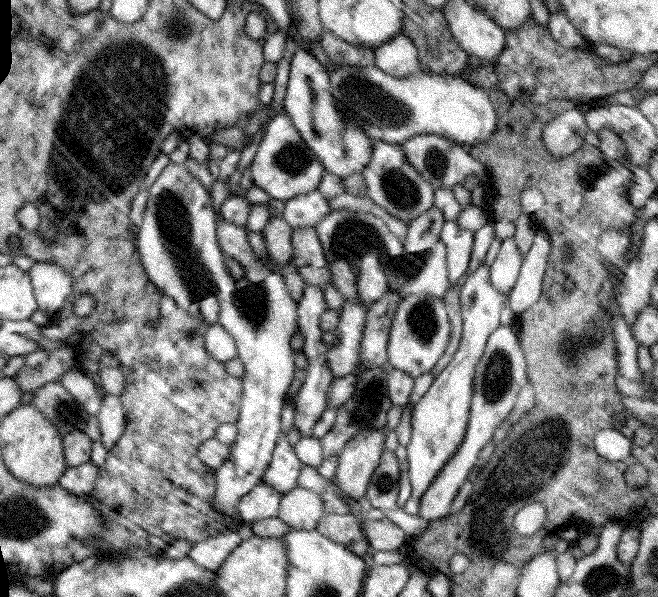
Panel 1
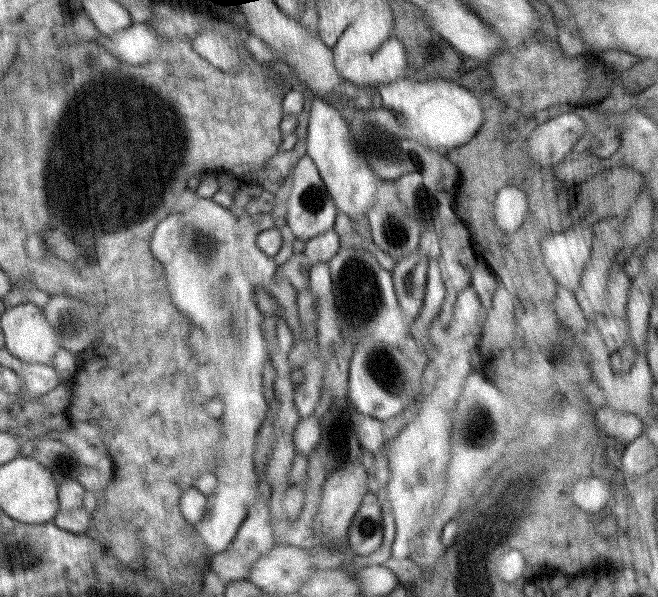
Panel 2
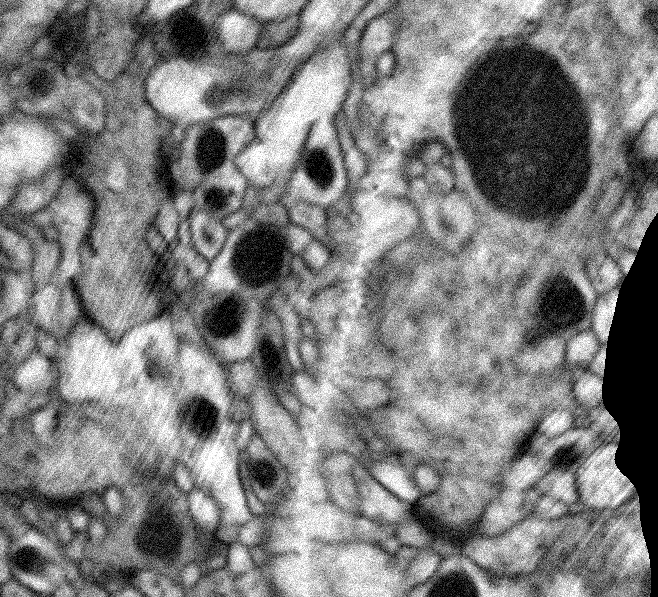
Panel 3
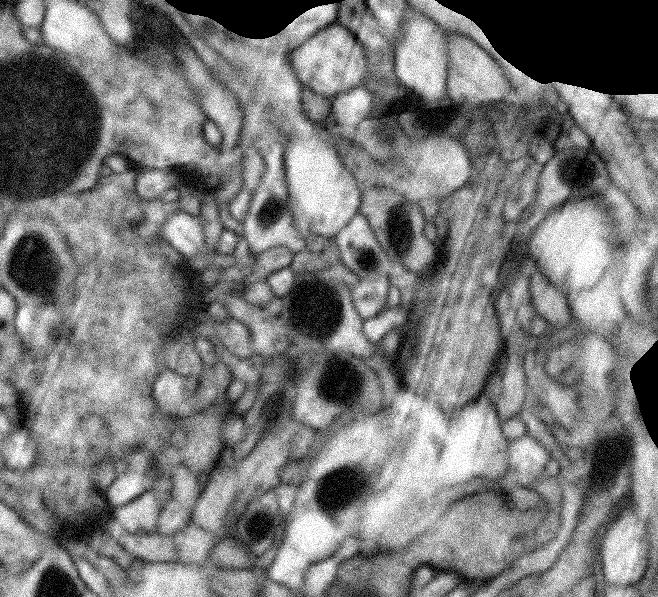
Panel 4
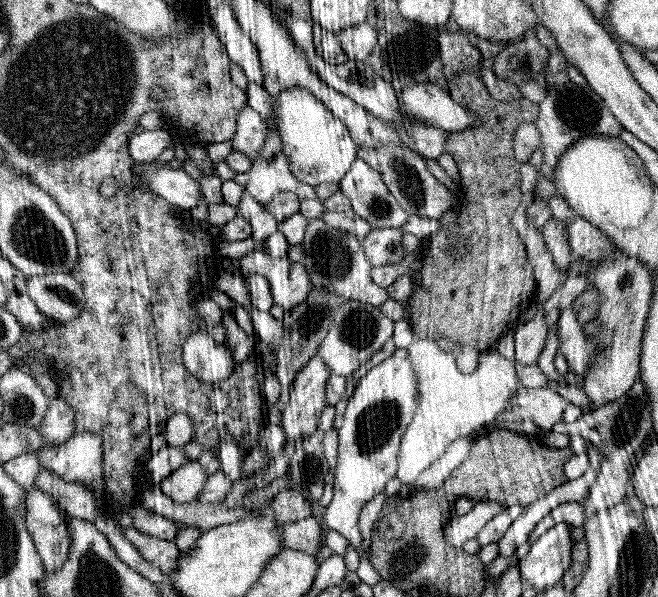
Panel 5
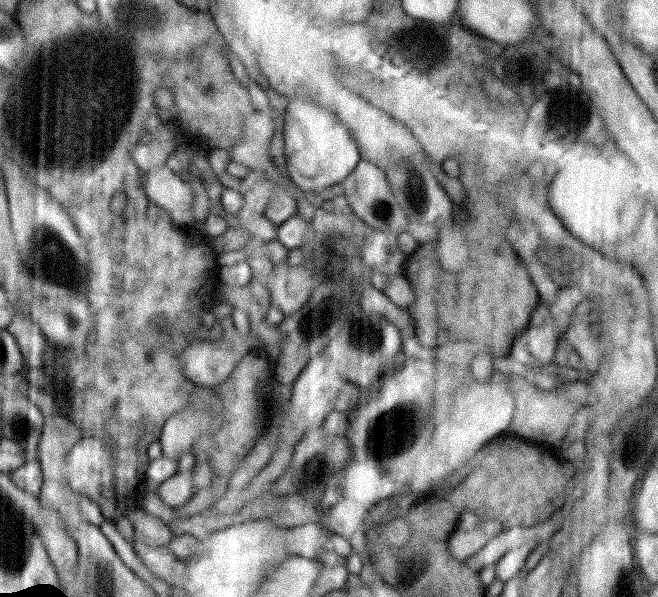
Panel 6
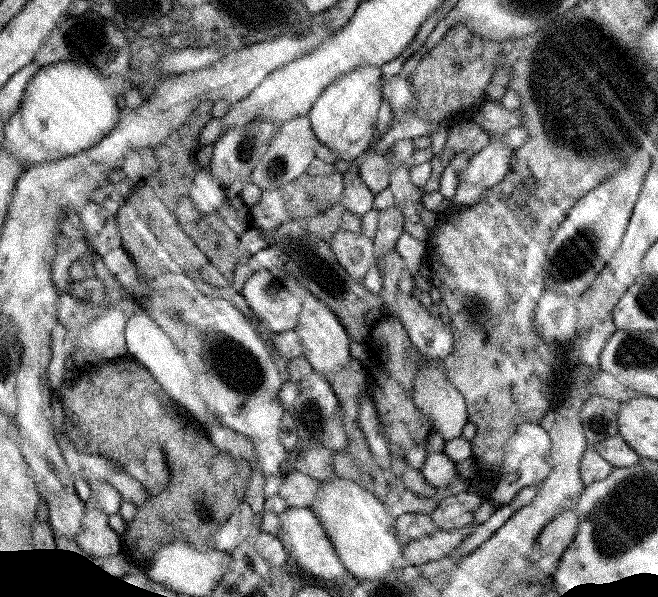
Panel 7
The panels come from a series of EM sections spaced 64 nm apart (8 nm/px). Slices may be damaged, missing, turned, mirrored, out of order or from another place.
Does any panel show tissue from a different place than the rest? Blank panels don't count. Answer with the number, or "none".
none

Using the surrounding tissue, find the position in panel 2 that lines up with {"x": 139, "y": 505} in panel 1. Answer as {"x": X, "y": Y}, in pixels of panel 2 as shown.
{"x": 126, "y": 548}

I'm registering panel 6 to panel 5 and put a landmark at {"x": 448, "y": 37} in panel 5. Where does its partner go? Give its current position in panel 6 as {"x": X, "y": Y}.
{"x": 453, "y": 37}

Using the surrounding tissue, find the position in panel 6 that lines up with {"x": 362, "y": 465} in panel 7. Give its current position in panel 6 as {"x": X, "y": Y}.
{"x": 252, "y": 501}

